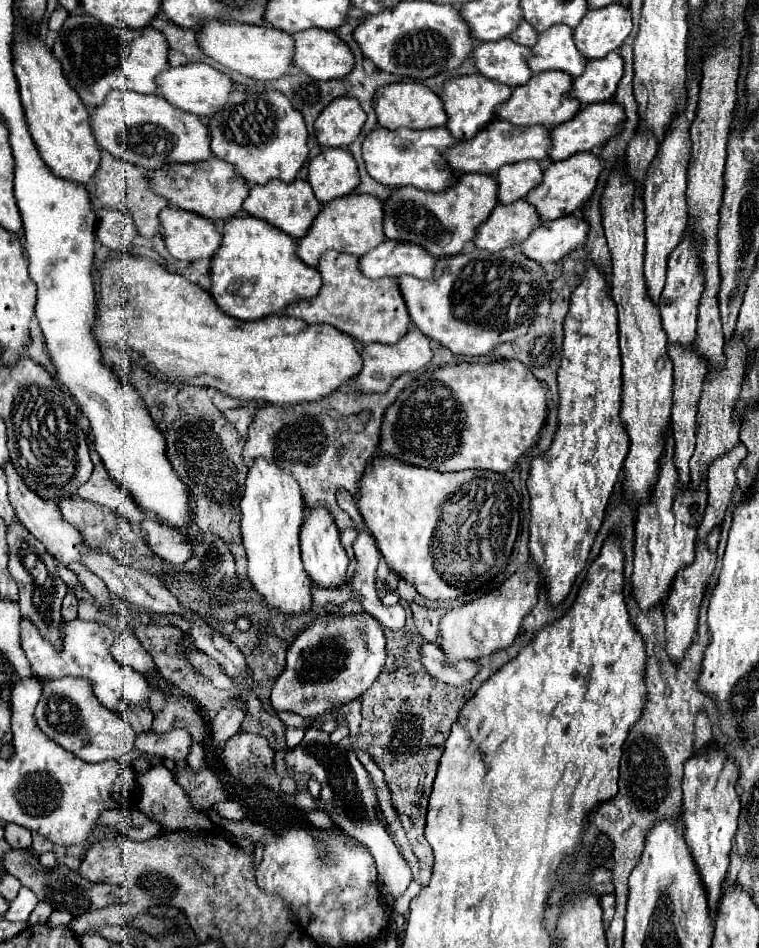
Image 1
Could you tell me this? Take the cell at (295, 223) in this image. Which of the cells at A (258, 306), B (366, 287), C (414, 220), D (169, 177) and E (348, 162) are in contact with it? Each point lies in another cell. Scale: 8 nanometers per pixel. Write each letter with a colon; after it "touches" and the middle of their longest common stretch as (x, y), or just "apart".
A: touches (273, 225)
B: apart
C: apart
D: touches (245, 199)
E: touches (313, 192)

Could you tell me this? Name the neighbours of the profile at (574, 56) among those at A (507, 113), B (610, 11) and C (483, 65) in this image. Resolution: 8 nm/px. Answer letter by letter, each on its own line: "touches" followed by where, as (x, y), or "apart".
A: touches (555, 69)
B: touches (577, 46)
C: touches (528, 63)

